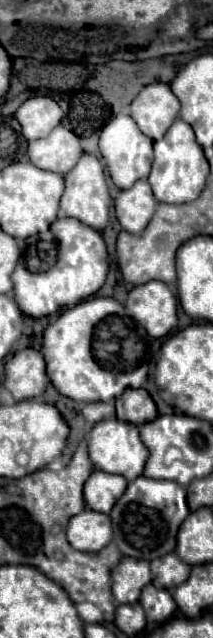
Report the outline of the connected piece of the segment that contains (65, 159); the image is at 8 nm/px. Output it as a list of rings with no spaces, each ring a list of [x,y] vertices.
[[[60,124],[48,137],[28,143],[28,157],[40,169],[66,175],[84,153],[100,159],[99,132],[92,135],[96,136],[78,136]]]

